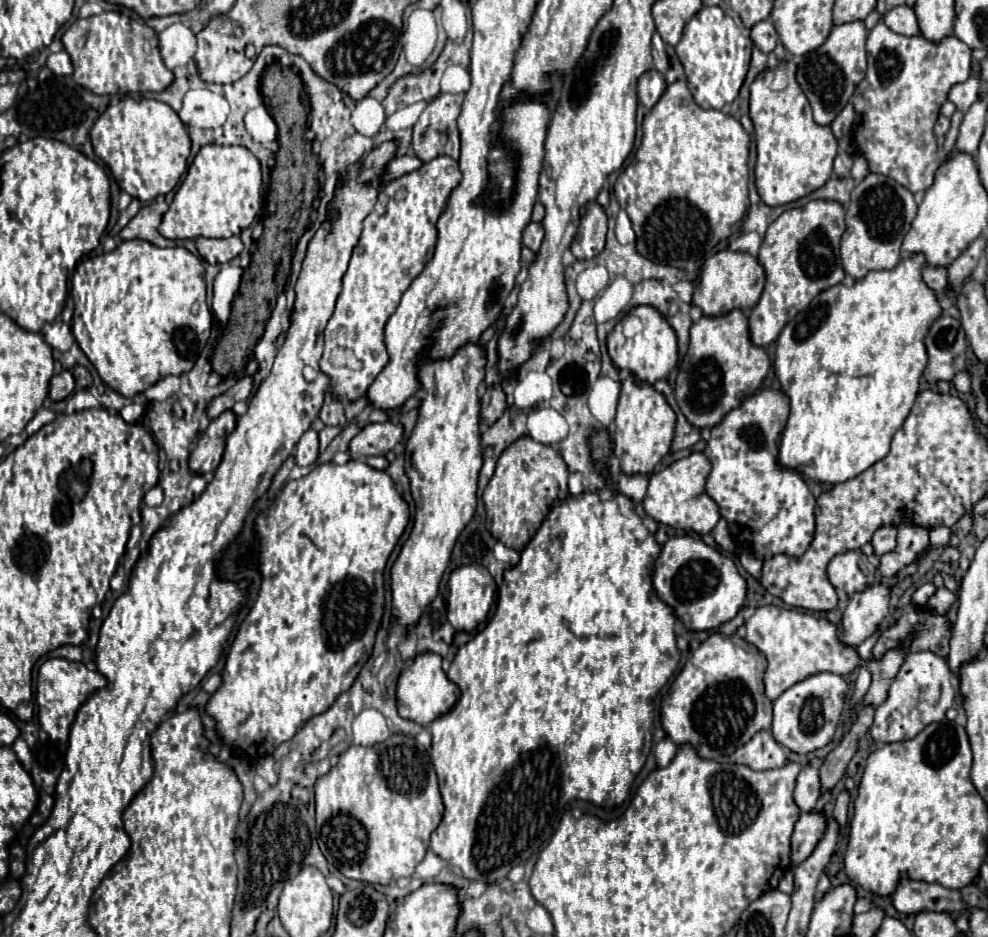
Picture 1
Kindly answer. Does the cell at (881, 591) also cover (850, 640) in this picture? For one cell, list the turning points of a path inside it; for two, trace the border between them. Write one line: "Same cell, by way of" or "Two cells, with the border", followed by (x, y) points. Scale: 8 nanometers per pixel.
Same cell, by way of (857, 624)

